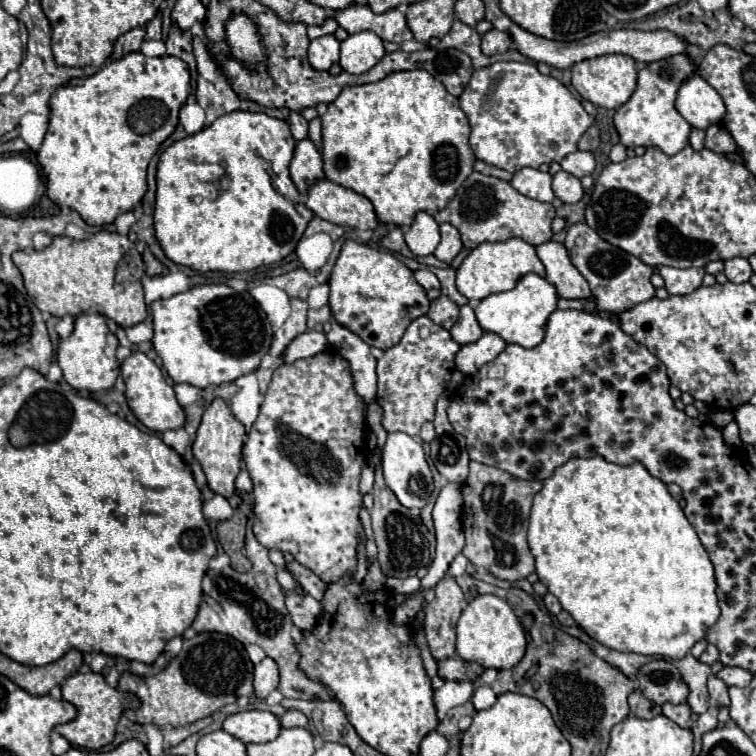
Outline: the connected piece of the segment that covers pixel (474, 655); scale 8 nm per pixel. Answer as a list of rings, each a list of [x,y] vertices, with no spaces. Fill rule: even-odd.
[[[479,596],[463,610],[457,622],[457,654],[467,662],[479,662],[483,668],[513,668],[525,654],[525,632],[507,604],[497,596]]]

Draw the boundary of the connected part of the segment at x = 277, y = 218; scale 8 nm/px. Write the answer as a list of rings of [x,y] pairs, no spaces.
[[[253,112],[223,114],[201,132],[185,136],[163,150],[157,166],[153,221],[155,236],[167,258],[197,272],[221,270],[233,274],[279,263],[291,254],[313,218],[313,212],[301,204],[289,176],[293,150],[295,140],[285,120]]]

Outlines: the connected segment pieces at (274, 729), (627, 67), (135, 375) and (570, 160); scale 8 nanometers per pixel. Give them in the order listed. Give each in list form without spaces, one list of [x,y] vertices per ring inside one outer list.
[[[247,710],[233,716],[227,716],[223,722],[223,730],[231,736],[249,742],[269,742],[275,740],[281,732],[279,718],[265,710]]]
[[[607,54],[607,56],[597,56],[591,60],[583,60],[573,66],[573,88],[581,94],[583,100],[589,100],[595,106],[601,108],[619,108],[625,104],[635,86],[637,86],[637,68],[635,60],[625,54]]]
[[[133,352],[129,358],[125,358],[125,362],[121,364],[121,376],[125,378],[125,386],[127,386],[125,396],[127,396],[129,408],[133,400],[133,414],[149,430],[165,432],[165,430],[177,430],[185,424],[185,412],[179,406],[173,388],[165,382],[161,368],[153,360],[149,360],[143,352]]]
[[[577,150],[577,152],[567,154],[567,158],[563,158],[561,168],[565,172],[577,176],[577,178],[583,178],[583,176],[587,176],[587,174],[591,174],[595,170],[595,158],[593,158],[591,152]]]

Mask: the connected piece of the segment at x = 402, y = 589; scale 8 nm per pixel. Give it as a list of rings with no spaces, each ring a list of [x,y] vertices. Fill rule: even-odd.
[[[387,578],[387,588],[391,588],[397,594],[411,594],[419,590],[419,578],[405,578],[405,580],[397,580],[397,578]]]

